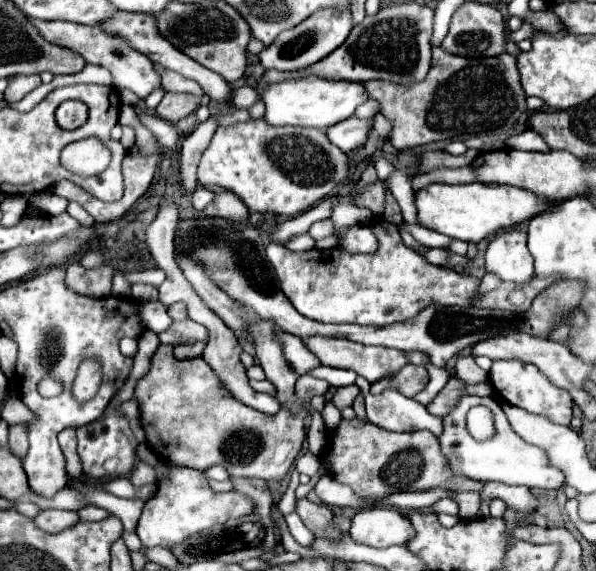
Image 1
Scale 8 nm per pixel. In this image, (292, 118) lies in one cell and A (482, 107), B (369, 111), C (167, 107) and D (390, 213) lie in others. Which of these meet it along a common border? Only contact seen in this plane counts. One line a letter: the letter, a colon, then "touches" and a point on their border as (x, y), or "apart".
A: touches (366, 91)
B: touches (360, 105)
C: apart
D: apart

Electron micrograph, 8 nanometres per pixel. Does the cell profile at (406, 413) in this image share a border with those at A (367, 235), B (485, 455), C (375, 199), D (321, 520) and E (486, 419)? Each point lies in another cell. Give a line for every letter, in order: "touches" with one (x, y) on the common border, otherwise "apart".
A: apart
B: touches (443, 427)
C: apart
D: apart
E: apart

